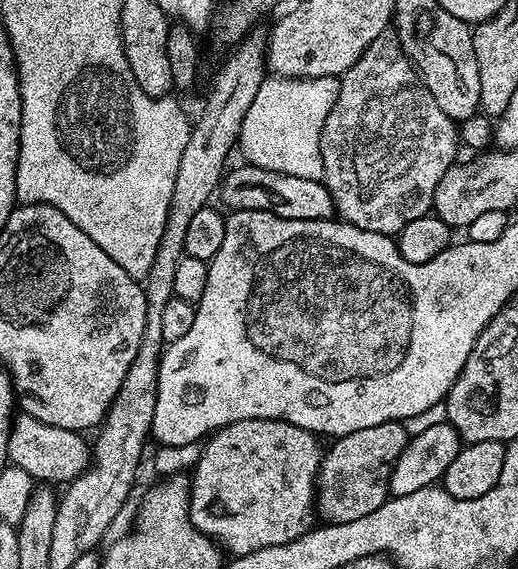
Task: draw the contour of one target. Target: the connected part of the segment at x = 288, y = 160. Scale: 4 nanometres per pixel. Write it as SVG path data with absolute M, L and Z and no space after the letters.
M335 75L314 79L266 78L259 93L255 93L255 101L251 101L251 109L247 109L247 117L243 117L239 151L245 154L244 162L259 169L287 173L291 177L324 180L321 134L323 125L327 121L327 113L331 113L331 105L335 105L335 97L339 97L340 84L340 78Z

